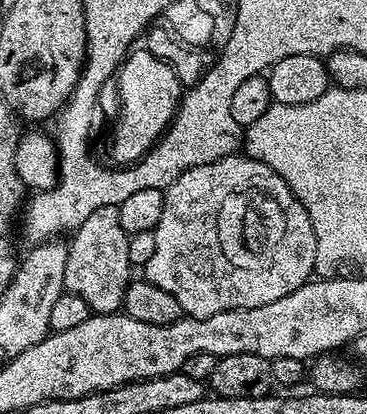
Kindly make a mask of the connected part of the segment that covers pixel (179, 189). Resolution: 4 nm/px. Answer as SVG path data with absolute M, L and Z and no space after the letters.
M244 152L228 154L223 160L215 160L211 164L199 164L195 168L185 170L179 180L175 180L163 191L163 216L159 216L159 224L153 231L155 236L155 252L151 260L143 268L143 276L155 288L163 288L163 292L171 292L175 300L179 300L179 308L182 315L190 318L206 318L215 316L215 312L227 312L235 308L259 308L259 304L271 304L279 300L295 288L299 288L304 282L314 277L317 264L317 253L315 252L315 228L311 228L311 216L307 212L305 203L299 201L289 189L285 178L279 176L265 162L250 158Z

